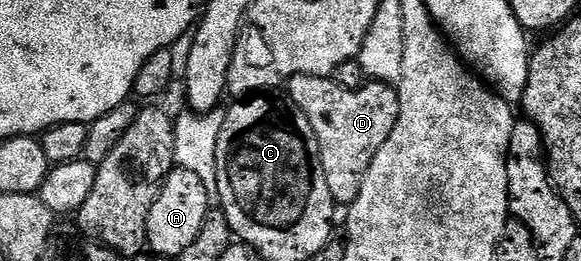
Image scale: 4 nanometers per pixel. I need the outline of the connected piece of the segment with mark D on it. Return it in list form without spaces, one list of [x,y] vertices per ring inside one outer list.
[[[311,75],[292,77],[288,90],[290,90],[289,99],[302,110],[304,117],[308,117],[308,125],[312,125],[312,133],[316,133],[316,141],[320,149],[320,165],[324,165],[324,181],[328,181],[328,193],[332,193],[335,204],[354,203],[360,193],[364,173],[368,173],[368,165],[372,165],[372,157],[380,153],[380,145],[388,141],[388,133],[392,133],[396,125],[396,117],[400,113],[397,90],[391,84],[370,81],[353,91],[341,88],[331,78],[321,79]]]

